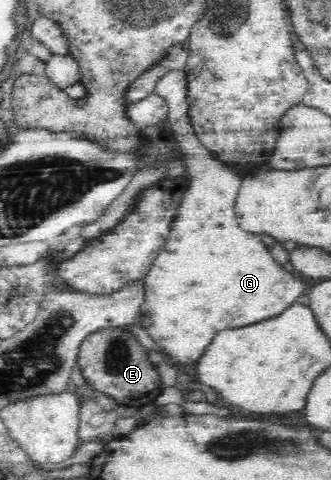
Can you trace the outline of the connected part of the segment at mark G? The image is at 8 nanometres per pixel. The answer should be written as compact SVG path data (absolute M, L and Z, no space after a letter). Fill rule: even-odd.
M183 69L167 71L156 82L153 94L162 97L162 100L166 102L166 106L168 106L167 123L172 127L174 137L176 138L181 154L184 157L184 164L186 164L185 170L187 171L188 177L190 177L190 193L186 193L186 197L184 197L184 201L182 201L182 207L180 207L178 217L176 217L176 221L174 221L174 229L170 231L170 235L168 235L168 239L166 239L166 245L162 247L162 253L158 255L158 261L154 261L154 269L150 269L148 275L143 279L144 286L146 286L146 295L144 305L142 305L140 310L138 322L147 331L150 337L154 339L154 343L156 343L158 347L162 347L161 353L164 353L165 360L171 362L175 359L175 361L180 361L181 364L196 363L203 354L202 349L206 349L206 345L210 345L214 333L218 333L220 329L234 329L234 327L254 325L254 323L258 323L258 321L264 321L264 319L270 319L270 317L282 313L287 307L290 307L290 305L296 302L296 299L302 299L302 297L300 297L302 293L306 295L306 289L304 289L306 283L298 281L298 279L302 279L302 277L297 276L293 271L290 271L290 273L284 271L284 269L270 257L270 251L262 245L260 237L254 237L252 233L246 233L246 231L242 231L242 229L238 227L238 221L236 221L236 217L234 217L234 197L236 197L238 193L240 177L234 175L229 167L226 169L226 166L220 161L210 159L210 153L206 153L206 149L202 149L202 145L198 145L198 139L194 137L193 126L190 124L190 117L188 115L187 79Z

